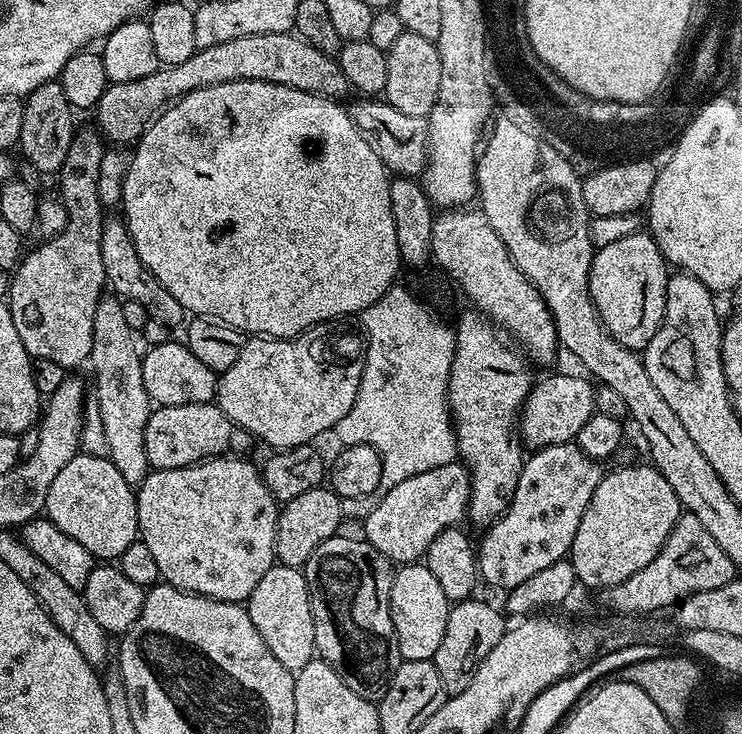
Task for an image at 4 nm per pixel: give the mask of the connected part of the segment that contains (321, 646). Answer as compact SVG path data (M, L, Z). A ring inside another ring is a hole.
M344 535L322 542L302 569L314 614L314 642L319 659L327 662L354 694L376 702L394 671L396 635L388 605L394 568L367 540Z

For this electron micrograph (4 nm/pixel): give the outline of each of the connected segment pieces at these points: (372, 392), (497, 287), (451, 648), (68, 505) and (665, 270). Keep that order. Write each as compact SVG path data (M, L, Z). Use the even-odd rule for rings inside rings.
M393 286L378 298L378 302L364 309L362 332L366 337L366 347L362 378L354 406L350 406L346 418L339 420L334 429L334 436L341 440L341 445L365 444L380 455L381 493L394 490L398 482L406 482L406 478L414 478L414 474L426 474L426 470L453 463L458 456L456 429L448 411L448 375L454 362L456 334L436 317L439 315L425 301L424 304L415 300L406 289Z
M444 210L433 219L431 259L437 260L441 270L449 272L460 283L461 290L472 303L469 305L475 311L484 313L493 324L503 329L533 361L536 359L540 364L550 363L558 353L558 341L554 318L542 294L538 294L526 274L518 270L502 238L494 234L494 226L490 226L483 212L468 211L472 210Z
M469 598L453 603L448 609L446 618L446 634L442 638L442 646L438 646L434 663L438 670L438 678L442 678L445 693L453 694L463 691L471 681L471 676L478 670L479 664L490 650L497 646L498 640L506 631L506 616L492 604L484 600Z
M77 454L70 458L70 462L58 470L50 494L46 494L44 512L62 534L70 534L74 542L86 546L100 562L119 561L122 550L138 539L140 531L133 485L118 474L118 466L107 456Z
M647 231L596 248L590 270L590 298L608 335L627 348L647 348L664 317L669 275L669 265Z

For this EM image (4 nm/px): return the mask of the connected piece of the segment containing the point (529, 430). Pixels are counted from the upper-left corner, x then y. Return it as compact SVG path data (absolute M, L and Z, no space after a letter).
M548 376L533 383L518 417L518 435L529 449L575 441L578 430L590 422L596 412L596 388L591 379L580 376Z

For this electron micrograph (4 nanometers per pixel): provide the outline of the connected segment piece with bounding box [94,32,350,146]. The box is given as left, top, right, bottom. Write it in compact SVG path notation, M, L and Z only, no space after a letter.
M292 32L246 34L242 38L230 38L230 42L218 42L218 46L197 48L190 58L186 58L186 62L163 65L154 74L138 78L138 82L109 84L96 103L94 124L105 141L113 140L116 146L131 145L139 141L144 131L168 105L181 100L186 94L206 86L222 86L222 82L239 80L274 82L278 86L290 86L329 98L344 98L340 96L349 95L350 92L339 59L322 54L322 50L310 46L310 42L301 36Z

